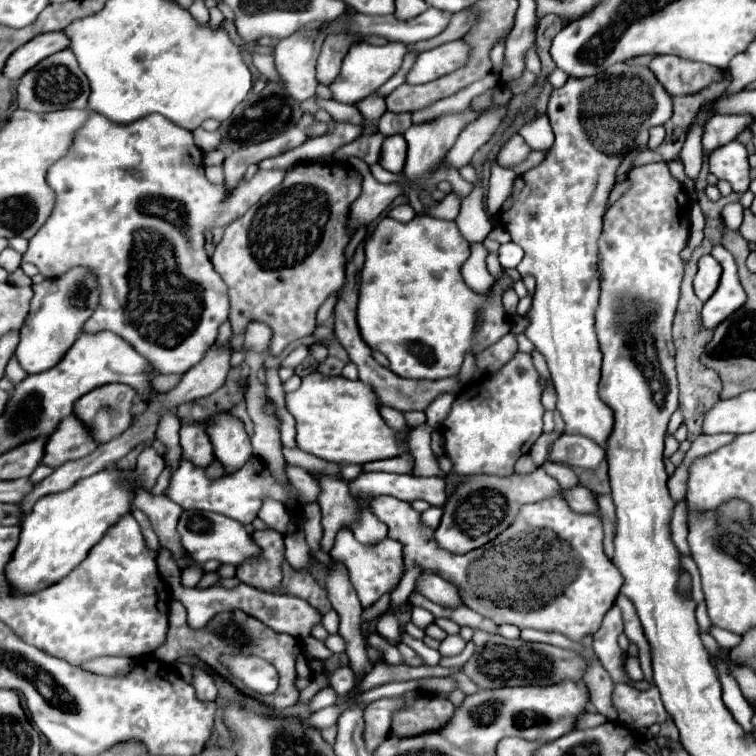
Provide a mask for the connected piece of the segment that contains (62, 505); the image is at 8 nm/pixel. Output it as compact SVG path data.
M108 468L80 480L70 490L48 494L34 504L32 512L20 524L20 542L6 564L6 580L12 586L12 594L32 594L44 590L48 584L56 584L68 576L68 572L86 558L104 532L116 524L120 516L130 512L132 496L126 488L118 486L118 480L126 476L138 484L134 470Z

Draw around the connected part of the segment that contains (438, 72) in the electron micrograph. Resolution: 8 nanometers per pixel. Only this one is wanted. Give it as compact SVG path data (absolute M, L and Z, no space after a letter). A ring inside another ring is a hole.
M454 40L446 42L434 50L420 52L416 56L414 66L406 74L408 84L426 84L432 82L448 72L454 72L456 68L464 66L468 60L468 46L464 40Z

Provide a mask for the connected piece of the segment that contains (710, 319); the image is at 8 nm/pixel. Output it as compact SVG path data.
M716 246L710 252L722 266L722 276L716 292L710 296L710 300L704 302L702 308L702 322L706 328L716 328L722 320L726 320L734 310L740 308L746 300L746 292L740 286L738 274L736 274L736 262L732 254L724 246Z

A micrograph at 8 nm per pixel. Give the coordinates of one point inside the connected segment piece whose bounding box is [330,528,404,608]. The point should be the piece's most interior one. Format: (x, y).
(375, 571)

